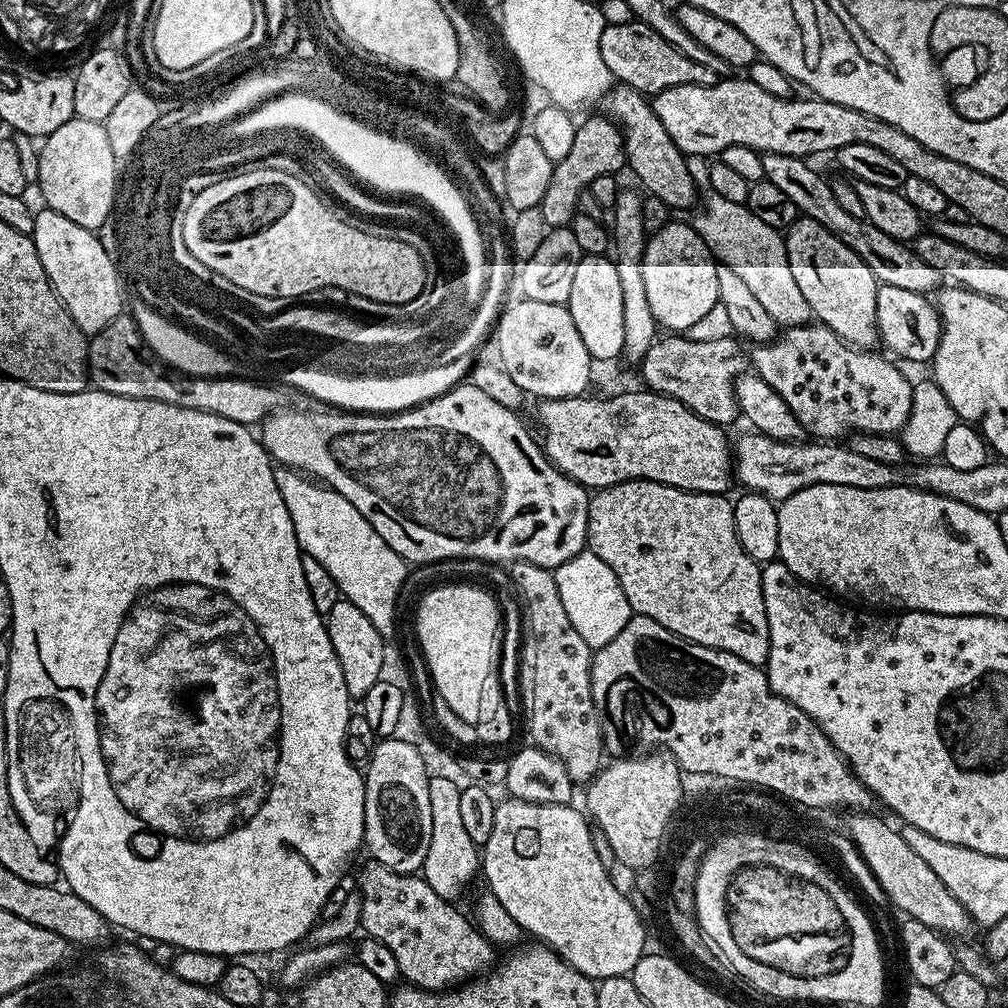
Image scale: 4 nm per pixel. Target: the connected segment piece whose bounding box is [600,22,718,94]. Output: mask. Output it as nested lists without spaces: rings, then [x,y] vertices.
[[[639,22],[626,25],[610,25],[605,23],[600,39],[602,62],[612,71],[619,83],[645,94],[655,94],[670,86],[683,84],[714,84],[718,77],[714,70],[706,70],[706,66],[698,66],[694,58],[686,58],[679,50],[674,50],[662,34],[650,30],[650,26]]]

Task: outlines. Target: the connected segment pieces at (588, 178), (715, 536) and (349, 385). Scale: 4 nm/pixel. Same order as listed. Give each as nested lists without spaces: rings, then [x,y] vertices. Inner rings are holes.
[[[603,114],[592,116],[589,120],[580,120],[576,126],[574,134],[574,142],[570,146],[570,151],[566,153],[566,158],[555,161],[552,177],[550,178],[550,186],[546,186],[546,194],[542,198],[542,202],[538,206],[545,225],[549,229],[563,228],[571,225],[573,216],[577,215],[580,207],[582,195],[587,193],[592,187],[594,178],[602,178],[609,174],[619,173],[619,168],[625,167],[624,159],[624,133]]]
[[[627,480],[599,489],[588,501],[587,547],[610,566],[635,615],[654,618],[654,622],[691,644],[721,648],[764,666],[770,654],[770,622],[766,622],[766,602],[762,598],[761,565],[738,542],[734,504],[728,498],[714,492],[687,492],[653,480]]]
[[[468,354],[459,357],[440,370],[425,372],[422,368],[416,368],[412,375],[406,376],[406,378],[396,378],[396,380],[345,380],[337,379],[336,376],[320,375],[318,372],[296,372],[291,387],[326,403],[323,404],[326,406],[360,414],[391,414],[407,411],[409,408],[424,404],[426,401],[448,392],[471,373],[473,366],[473,355]],[[356,402],[362,402],[362,404],[356,404]]]

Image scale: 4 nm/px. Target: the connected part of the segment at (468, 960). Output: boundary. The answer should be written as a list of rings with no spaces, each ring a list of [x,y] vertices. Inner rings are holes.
[[[369,859],[367,863],[360,868],[360,927],[369,937],[382,942],[394,954],[400,975],[409,985],[425,988],[428,992],[443,992],[467,984],[469,980],[477,979],[493,967],[492,941],[485,938],[484,933],[469,917],[467,920],[456,909],[457,905],[453,901],[443,900],[441,896],[434,894],[434,890],[430,890],[423,875],[395,872],[373,859]]]

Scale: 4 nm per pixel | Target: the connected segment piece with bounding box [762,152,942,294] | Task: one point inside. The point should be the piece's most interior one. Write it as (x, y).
(893, 263)

